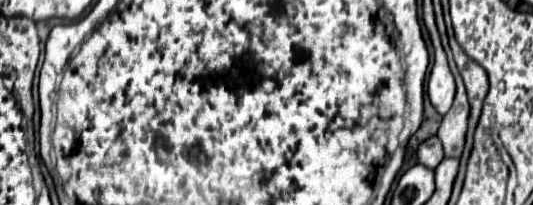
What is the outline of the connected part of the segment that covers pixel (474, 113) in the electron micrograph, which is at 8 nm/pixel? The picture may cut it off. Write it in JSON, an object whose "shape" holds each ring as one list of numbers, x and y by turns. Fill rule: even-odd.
{"shape":[[448,29,448,39,450,39,450,47,454,53,454,61,456,67,464,79,466,85,466,93,468,93,468,103,470,103,470,117,468,117,468,133,472,133,472,129,478,123,480,117,480,109,482,109,482,101,488,93,488,77,484,73,484,69,480,69,480,65,476,65,472,59,464,57,464,53,460,53,460,47,456,45,456,39,452,35,452,31]]}

